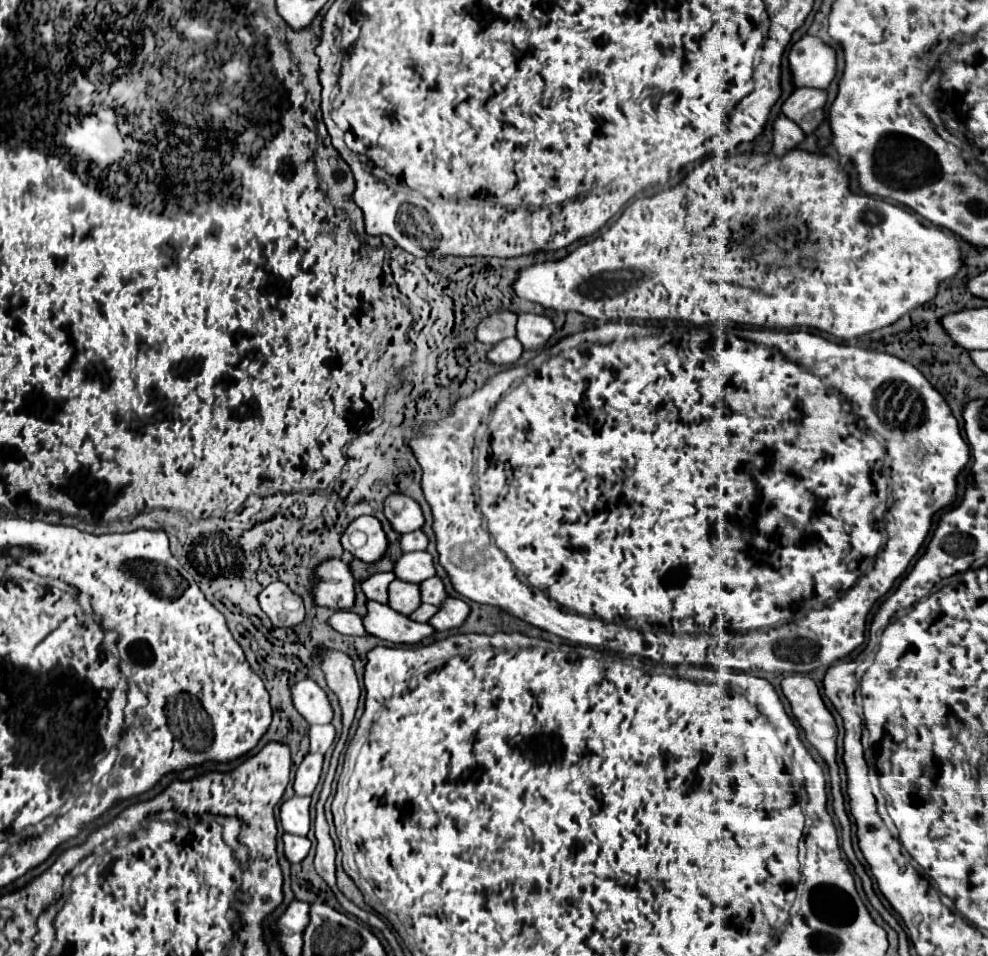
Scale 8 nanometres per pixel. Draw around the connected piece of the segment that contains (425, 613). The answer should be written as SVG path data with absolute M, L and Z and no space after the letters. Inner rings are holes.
M423 603L417 611L413 611L409 617L413 619L413 621L421 621L421 623L427 623L435 613L439 611L439 607L435 607L435 605L429 605L429 603Z

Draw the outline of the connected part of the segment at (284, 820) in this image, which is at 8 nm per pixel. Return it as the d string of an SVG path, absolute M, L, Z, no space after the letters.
M291 797L281 805L281 825L287 833L293 835L307 835L311 827L311 817L309 817L309 803L311 797Z

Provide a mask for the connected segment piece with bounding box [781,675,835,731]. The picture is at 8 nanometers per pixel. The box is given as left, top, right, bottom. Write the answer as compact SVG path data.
M787 675L781 681L783 695L791 703L791 711L799 725L807 731L815 721L833 723L833 715L827 709L817 683L811 677L805 675Z

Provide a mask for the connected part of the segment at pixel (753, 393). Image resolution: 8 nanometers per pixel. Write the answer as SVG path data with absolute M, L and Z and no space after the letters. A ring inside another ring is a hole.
M607 323L597 329L589 329L571 337L565 337L557 345L545 349L544 354L539 354L532 359L529 367L516 366L510 371L504 371L487 380L481 389L477 389L471 397L459 399L457 405L453 407L451 415L441 419L439 423L423 423L419 427L421 435L413 439L409 445L413 447L413 453L423 469L423 479L421 487L425 493L427 503L431 505L433 511L433 531L437 535L437 551L439 551L439 563L447 569L453 587L465 595L471 601L477 603L487 603L501 607L503 611L539 627L549 633L555 633L563 639L569 639L573 643L581 645L591 645L607 651L615 651L621 655L639 655L647 657L657 663L669 663L669 665L707 665L707 667L727 667L727 669L737 669L737 671L751 671L751 669L761 669L769 673L809 673L821 665L831 665L837 659L843 659L847 653L851 653L855 647L859 647L865 639L865 617L875 605L879 597L883 597L895 583L897 577L903 575L915 553L919 551L921 543L927 537L927 531L931 527L931 517L937 513L941 507L949 505L955 501L955 491L957 491L957 475L969 461L969 445L963 441L959 433L957 419L953 417L949 405L945 399L927 383L927 379L909 363L901 361L895 355L889 353L879 353L879 351L867 351L859 349L853 345L843 345L829 341L821 335L807 333L807 331L763 331L763 329L749 329L749 339L739 339L735 333L725 333L725 331L707 331L707 327L695 327L687 323L669 323L665 327L639 327L639 325L627 325L627 323ZM477 465L479 469L479 481L475 481L475 471L473 467Z

